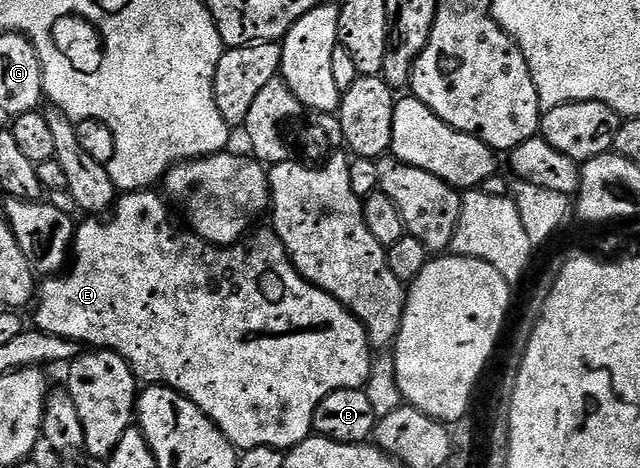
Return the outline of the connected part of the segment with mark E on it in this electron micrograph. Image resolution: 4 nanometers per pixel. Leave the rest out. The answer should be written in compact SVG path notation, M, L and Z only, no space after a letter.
M155 190L122 193L106 218L87 218L84 219L87 220L84 224L80 223L76 227L69 267L62 274L52 275L38 285L37 299L33 304L34 327L41 332L76 340L81 346L113 351L127 360L129 367L135 371L136 381L147 386L165 384L183 396L188 396L216 424L221 434L229 438L229 442L234 444L236 449L257 446L269 446L280 450L296 448L302 440L312 435L311 416L324 398L333 394L333 390L363 388L366 385L373 349L367 340L367 331L363 329L363 323L345 306L341 306L337 298L313 286L291 265L291 259L281 238L270 227L261 229L259 233L256 231L250 238L238 244L230 246L210 244L208 240L201 239L186 227L178 228L171 221L171 212L167 209L168 201L162 195L159 197L157 193Z

